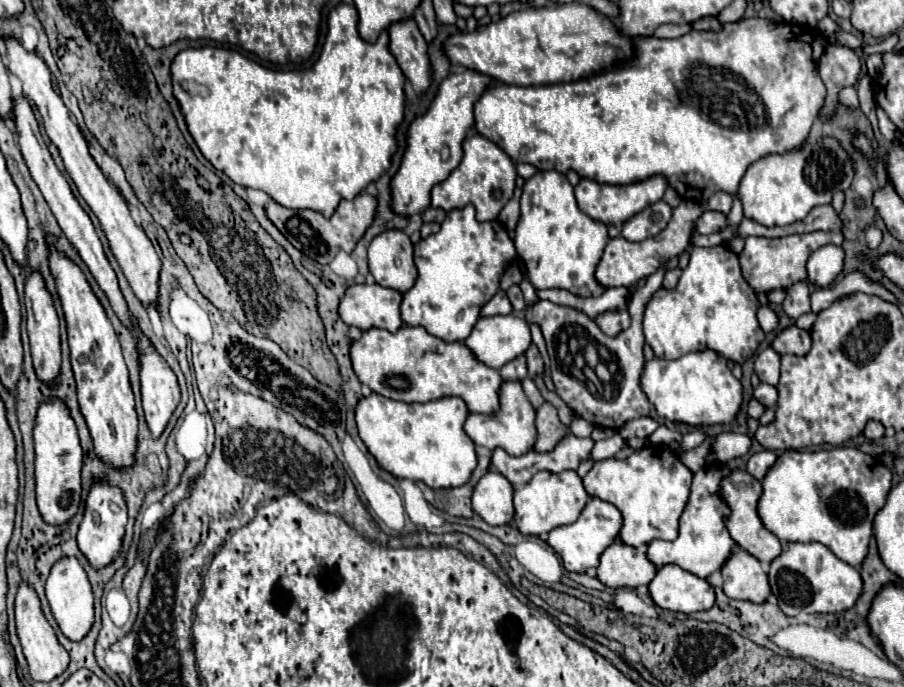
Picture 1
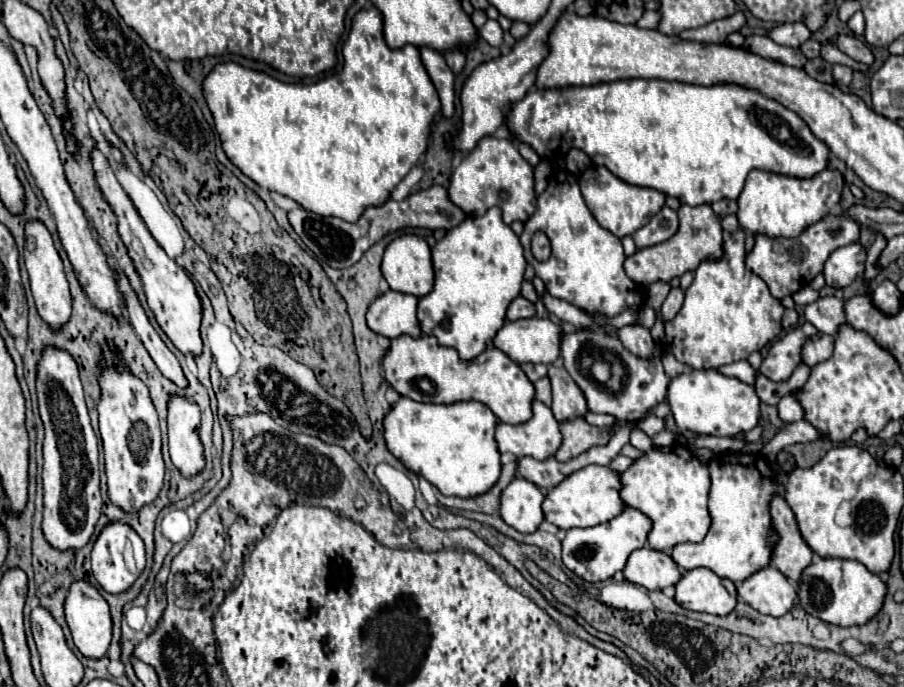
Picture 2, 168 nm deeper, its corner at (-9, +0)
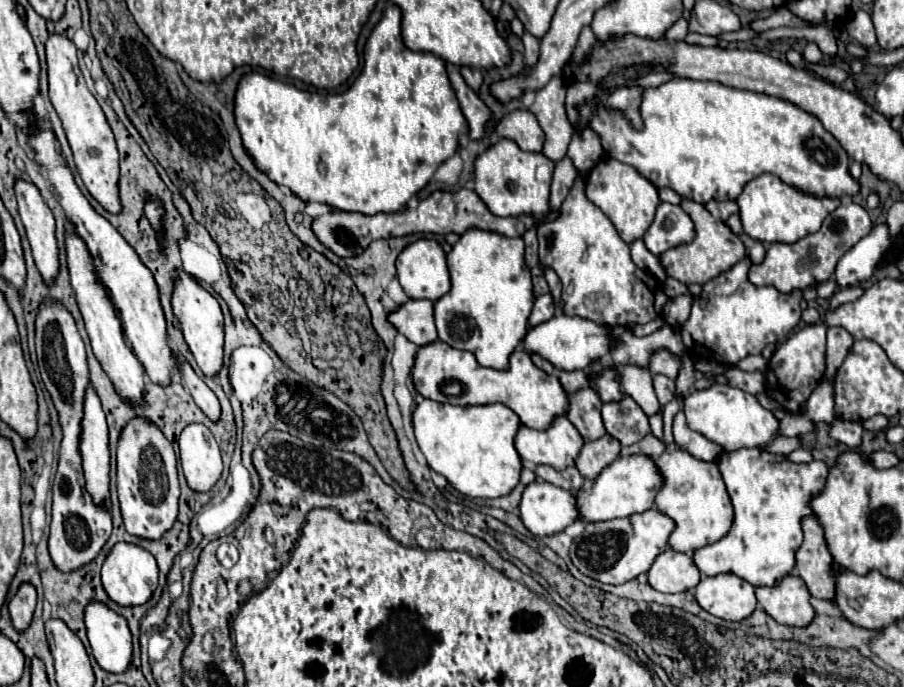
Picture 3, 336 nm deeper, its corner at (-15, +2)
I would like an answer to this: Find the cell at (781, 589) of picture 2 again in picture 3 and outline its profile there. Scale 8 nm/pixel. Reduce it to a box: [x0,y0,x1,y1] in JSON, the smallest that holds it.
[755,574,815,626]

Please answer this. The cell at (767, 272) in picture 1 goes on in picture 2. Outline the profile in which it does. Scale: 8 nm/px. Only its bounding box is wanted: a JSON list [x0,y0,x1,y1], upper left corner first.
[745,214,859,300]

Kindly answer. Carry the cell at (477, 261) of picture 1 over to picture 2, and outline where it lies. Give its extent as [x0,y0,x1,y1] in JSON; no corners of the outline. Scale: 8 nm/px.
[419,208,523,362]

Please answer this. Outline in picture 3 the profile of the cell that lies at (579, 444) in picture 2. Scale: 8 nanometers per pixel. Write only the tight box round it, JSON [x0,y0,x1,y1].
[575,434,621,480]

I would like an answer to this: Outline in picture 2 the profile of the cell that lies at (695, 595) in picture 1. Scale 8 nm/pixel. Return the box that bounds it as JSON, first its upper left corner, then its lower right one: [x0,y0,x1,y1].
[675,568,737,616]

